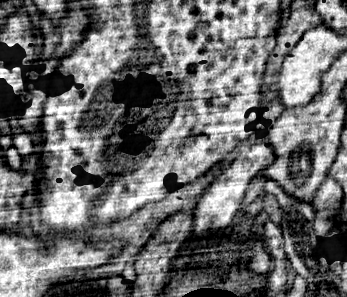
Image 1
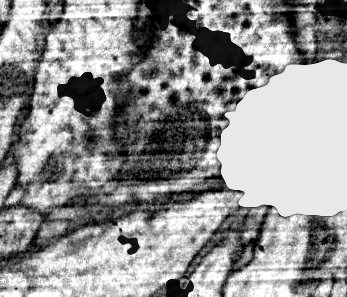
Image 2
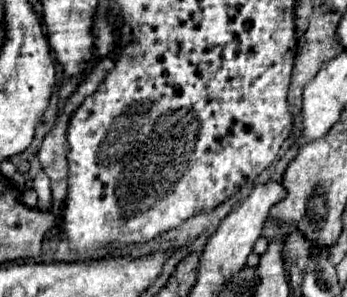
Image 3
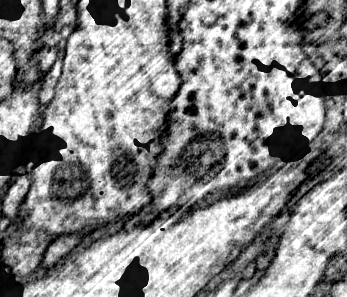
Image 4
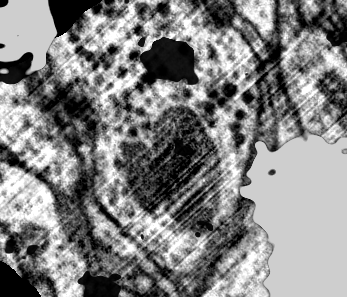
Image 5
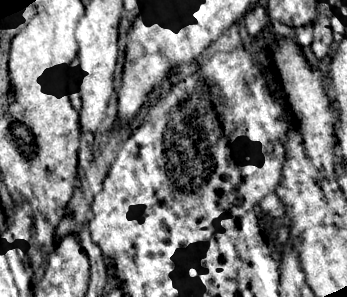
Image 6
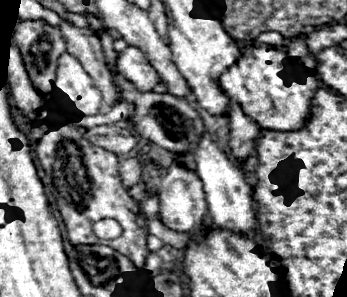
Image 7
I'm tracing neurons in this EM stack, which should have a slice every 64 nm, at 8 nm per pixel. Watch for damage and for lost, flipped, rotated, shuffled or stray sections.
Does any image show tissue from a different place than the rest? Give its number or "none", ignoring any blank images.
7

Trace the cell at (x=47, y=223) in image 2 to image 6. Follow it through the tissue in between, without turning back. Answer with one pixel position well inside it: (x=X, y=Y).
(x=255, y=18)

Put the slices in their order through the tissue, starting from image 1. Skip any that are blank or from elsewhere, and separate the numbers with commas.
1, 3, 5, 6, 2, 4

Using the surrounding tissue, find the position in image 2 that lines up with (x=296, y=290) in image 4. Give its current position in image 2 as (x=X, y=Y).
(x=282, y=272)

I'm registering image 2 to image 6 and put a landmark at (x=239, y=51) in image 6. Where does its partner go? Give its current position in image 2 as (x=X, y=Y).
(x=87, y=206)

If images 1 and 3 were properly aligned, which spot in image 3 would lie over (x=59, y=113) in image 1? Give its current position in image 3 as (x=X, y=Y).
(x=76, y=147)

